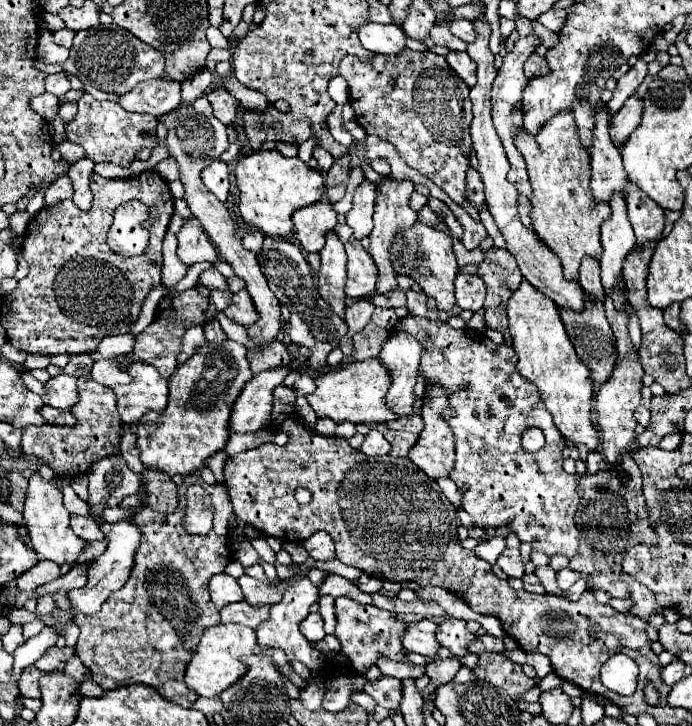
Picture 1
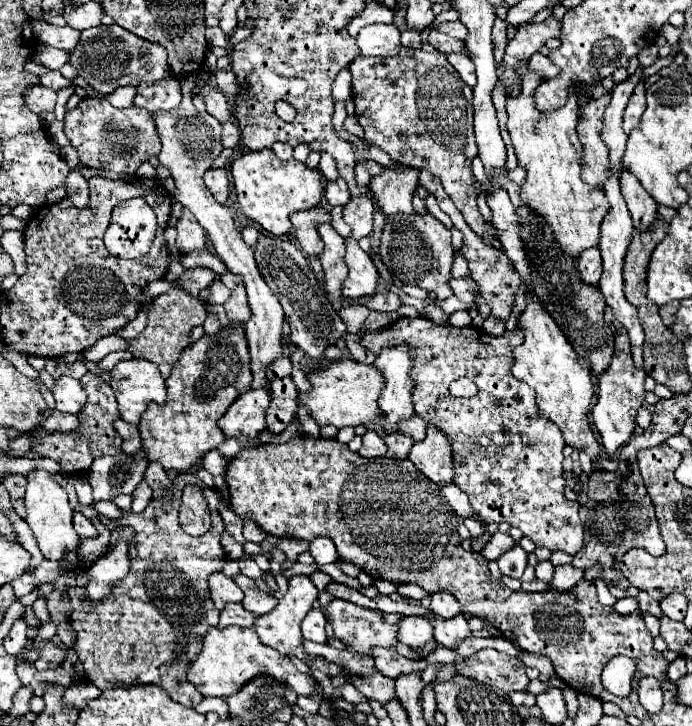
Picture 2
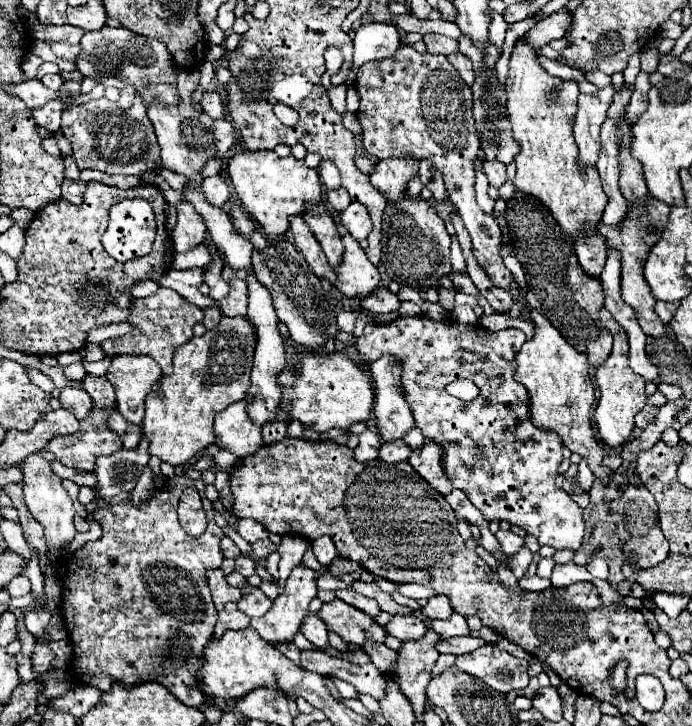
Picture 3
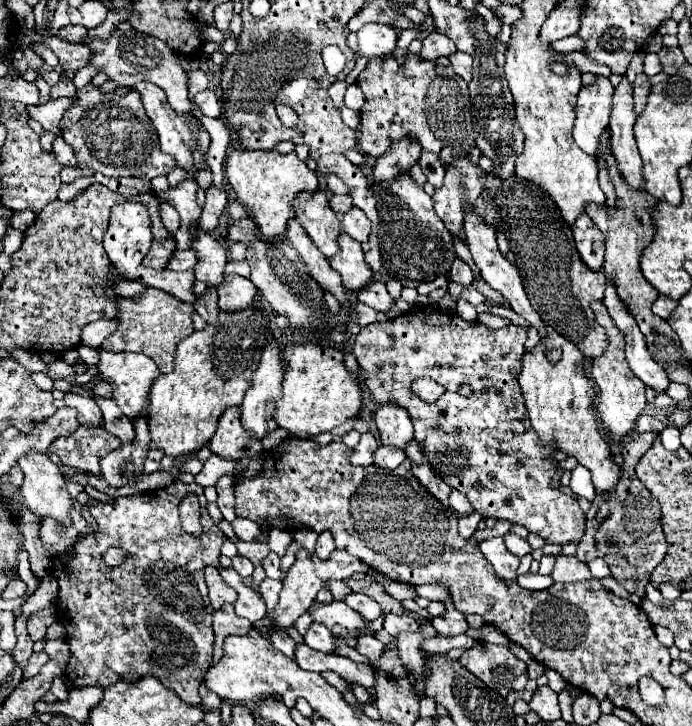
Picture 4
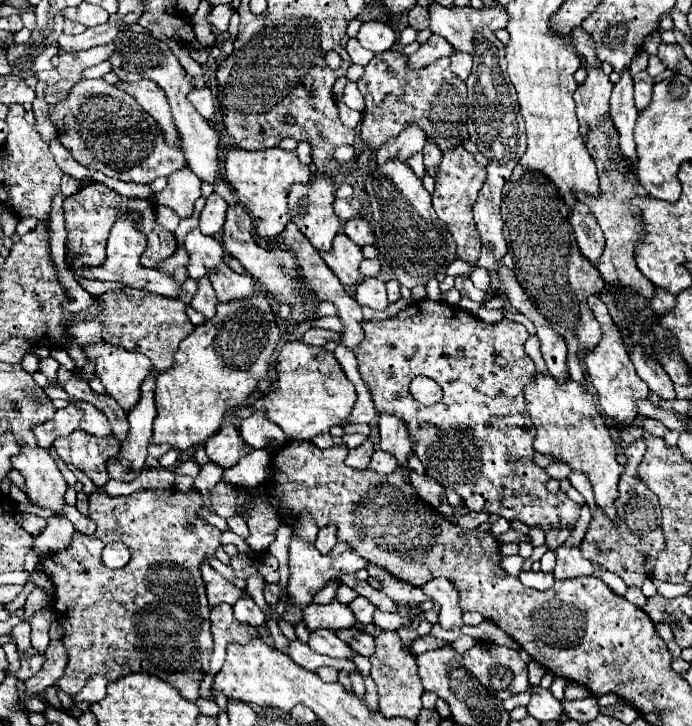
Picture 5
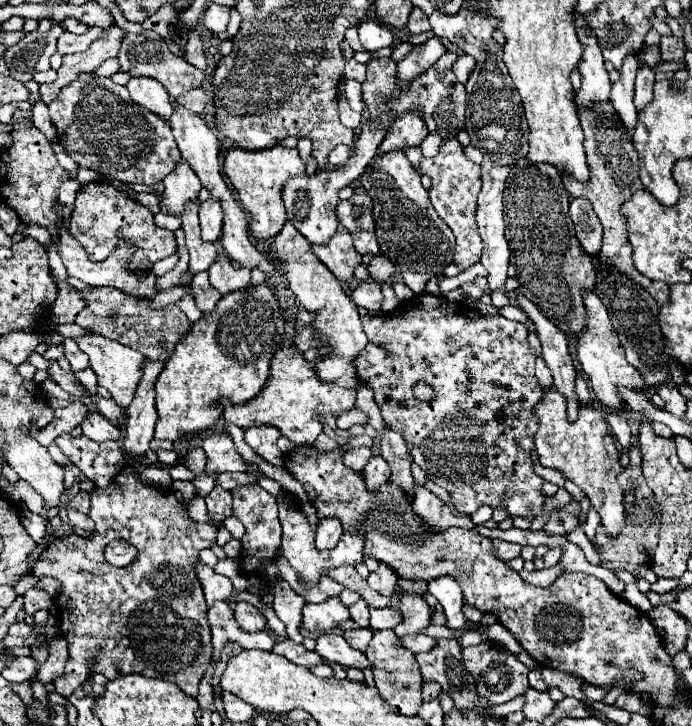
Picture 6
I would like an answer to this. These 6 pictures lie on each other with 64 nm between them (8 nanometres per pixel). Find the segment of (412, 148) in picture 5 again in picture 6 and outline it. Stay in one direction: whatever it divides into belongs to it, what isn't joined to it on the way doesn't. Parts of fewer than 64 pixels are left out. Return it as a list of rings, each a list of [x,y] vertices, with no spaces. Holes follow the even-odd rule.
[[[412,108],[412,112],[404,112],[404,116],[400,116],[392,124],[392,128],[388,130],[388,136],[384,138],[384,144],[380,144],[380,152],[420,146],[426,136],[428,136],[428,128],[424,124],[424,118],[420,116],[420,108]]]

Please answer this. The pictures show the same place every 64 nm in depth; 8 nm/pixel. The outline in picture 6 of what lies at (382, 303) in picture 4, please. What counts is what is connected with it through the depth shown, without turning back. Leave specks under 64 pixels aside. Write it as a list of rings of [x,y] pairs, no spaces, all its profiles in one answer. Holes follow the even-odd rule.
[[[376,282],[358,284],[352,292],[352,300],[356,302],[356,306],[366,308],[368,312],[380,312],[380,304],[382,304],[380,284],[376,284]]]

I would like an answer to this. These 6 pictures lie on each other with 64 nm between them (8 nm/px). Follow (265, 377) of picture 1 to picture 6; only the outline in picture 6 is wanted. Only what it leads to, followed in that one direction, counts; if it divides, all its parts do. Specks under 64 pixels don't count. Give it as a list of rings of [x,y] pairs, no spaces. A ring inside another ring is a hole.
[[[216,432],[202,444],[208,464],[206,474],[222,474],[222,472],[246,472],[246,464],[242,456],[236,452],[232,438],[226,432]]]

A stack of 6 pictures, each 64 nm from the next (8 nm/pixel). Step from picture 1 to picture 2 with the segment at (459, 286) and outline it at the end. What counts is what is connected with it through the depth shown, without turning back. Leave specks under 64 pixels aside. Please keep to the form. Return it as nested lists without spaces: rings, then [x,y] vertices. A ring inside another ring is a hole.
[[[454,278],[454,280],[450,280],[450,288],[454,290],[454,294],[462,302],[466,302],[470,306],[476,304],[474,302],[474,292],[478,292],[478,284],[472,278]]]

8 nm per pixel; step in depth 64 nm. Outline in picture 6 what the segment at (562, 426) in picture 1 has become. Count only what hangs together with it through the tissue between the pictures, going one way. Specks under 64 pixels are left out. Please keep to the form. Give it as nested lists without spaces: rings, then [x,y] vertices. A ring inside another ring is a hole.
[[[554,388],[544,390],[542,400],[534,408],[534,414],[538,418],[538,432],[536,432],[536,450],[540,464],[546,468],[554,468],[562,472],[568,480],[572,480],[580,490],[588,496],[590,504],[602,518],[602,526],[608,536],[616,538],[622,528],[626,526],[626,514],[624,514],[624,490],[618,486],[616,476],[624,470],[620,464],[620,456],[614,444],[614,438],[610,436],[608,424],[600,410],[594,406],[580,406],[580,416],[576,422],[570,422],[566,418],[566,400],[556,392]]]

